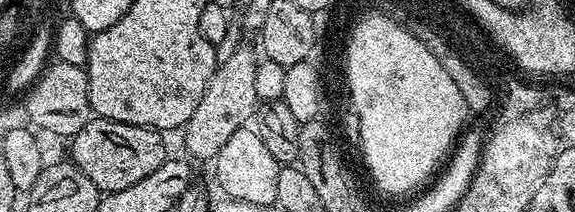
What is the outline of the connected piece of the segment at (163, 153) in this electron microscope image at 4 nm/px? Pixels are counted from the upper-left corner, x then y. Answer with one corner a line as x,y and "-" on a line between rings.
95,117
79,134
74,135
68,146
68,154
80,172
84,172
84,176
96,184
98,191
111,194
132,188
132,184
140,184
144,176
152,176
152,172
166,162
168,151
162,138
159,131
151,130
148,126
133,126

